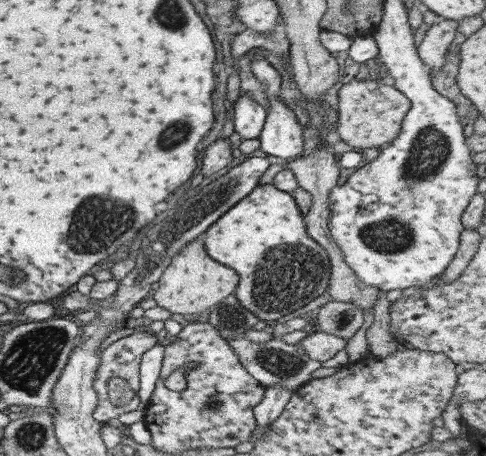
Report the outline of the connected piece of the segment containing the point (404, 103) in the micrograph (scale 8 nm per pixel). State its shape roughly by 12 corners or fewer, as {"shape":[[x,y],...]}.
{"shape":[[390,82],[338,85],[336,139],[389,144],[410,102]]}

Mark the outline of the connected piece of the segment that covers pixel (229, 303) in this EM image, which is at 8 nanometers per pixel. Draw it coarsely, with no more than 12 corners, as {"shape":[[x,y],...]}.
{"shape":[[234,293],[209,308],[208,324],[225,340],[259,320]]}

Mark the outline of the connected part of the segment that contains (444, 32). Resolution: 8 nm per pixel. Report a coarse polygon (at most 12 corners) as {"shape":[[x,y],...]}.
{"shape":[[456,20],[432,24],[416,53],[431,74],[444,65]]}

